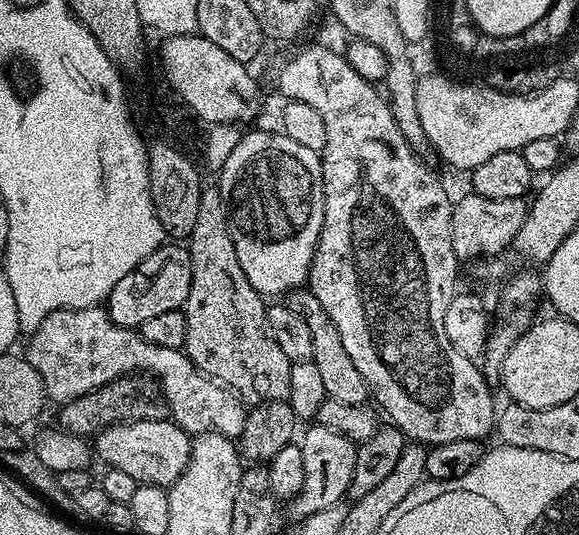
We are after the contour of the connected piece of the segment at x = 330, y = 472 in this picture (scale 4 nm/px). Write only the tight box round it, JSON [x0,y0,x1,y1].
[289,423,356,518]

